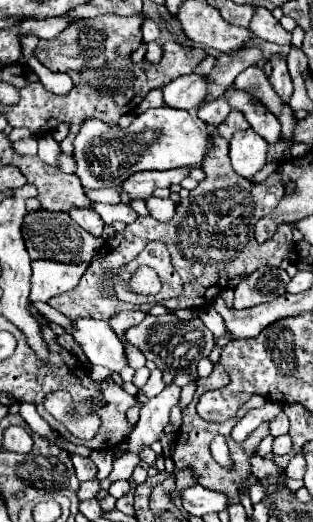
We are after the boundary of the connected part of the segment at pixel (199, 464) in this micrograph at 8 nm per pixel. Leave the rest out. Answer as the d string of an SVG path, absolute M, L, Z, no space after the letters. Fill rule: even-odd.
M216 365L214 371L212 371L208 377L198 379L198 383L196 383L198 387L196 387L196 393L194 393L194 401L182 411L182 421L184 421L184 423L182 423L180 431L176 433L174 451L172 451L172 461L174 461L174 465L176 465L176 471L178 471L178 469L186 469L186 467L190 467L192 473L194 473L194 477L196 477L196 483L200 483L202 487L206 487L206 489L210 489L210 491L224 493L226 499L228 499L228 505L232 505L232 503L238 503L238 487L240 487L242 479L246 479L246 477L250 475L248 459L256 453L258 443L268 435L268 423L260 425L260 429L254 431L244 443L234 443L232 437L230 437L232 427L234 427L234 425L236 425L236 423L238 423L238 421L240 421L250 409L254 409L254 407L262 407L262 405L264 405L266 399L264 399L264 397L258 397L258 395L254 395L250 401L246 401L246 403L240 407L238 417L230 419L228 423L220 423L220 425L216 425L216 423L206 423L206 421L202 421L200 415L196 413L196 403L198 403L200 395L206 393L206 391L210 391L210 389L214 389L214 387L224 387L224 385L228 385L228 383L230 383L230 379L228 379L228 375L222 371L222 365ZM216 435L224 435L224 437L226 437L226 441L228 441L228 449L230 449L232 467L222 467L222 465L218 465L218 463L212 459L212 455L210 455L210 443L212 443L212 439L214 439Z

